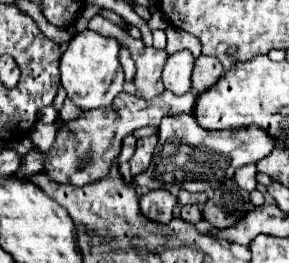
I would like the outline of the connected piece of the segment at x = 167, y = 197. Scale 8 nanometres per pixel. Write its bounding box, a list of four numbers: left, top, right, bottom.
[140,190,178,224]

